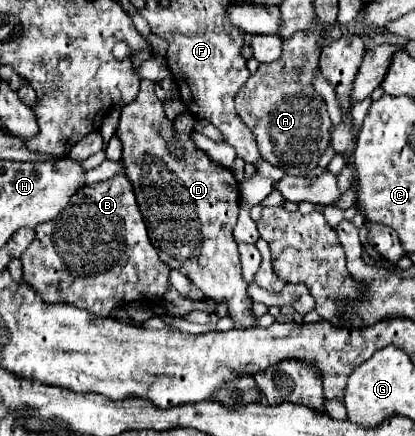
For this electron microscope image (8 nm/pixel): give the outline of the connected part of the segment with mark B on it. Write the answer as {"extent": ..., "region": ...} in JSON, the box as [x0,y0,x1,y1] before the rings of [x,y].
{"extent":[23,177,169,303],"region":[[[113,177],[95,185],[89,185],[83,193],[73,195],[71,203],[59,217],[35,227],[37,237],[27,251],[23,253],[23,277],[27,283],[31,283],[33,289],[39,289],[39,295],[43,295],[43,301],[51,303],[73,303],[77,301],[77,295],[83,295],[85,303],[111,303],[111,293],[125,293],[125,285],[133,287],[127,289],[127,293],[135,293],[135,285],[141,285],[139,293],[163,293],[169,287],[169,265],[163,265],[159,261],[159,255],[155,253],[155,247],[151,245],[151,239],[147,235],[147,227],[143,223],[141,211],[135,201],[133,185],[127,177]]]}

